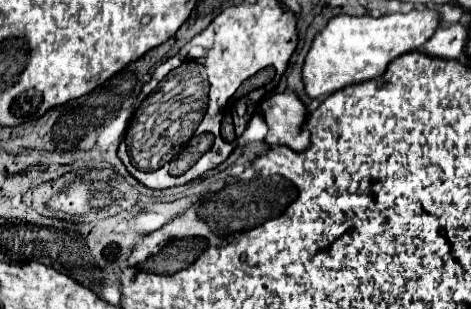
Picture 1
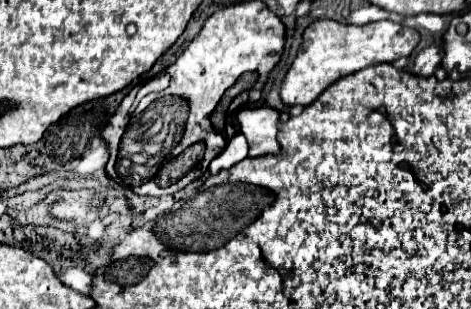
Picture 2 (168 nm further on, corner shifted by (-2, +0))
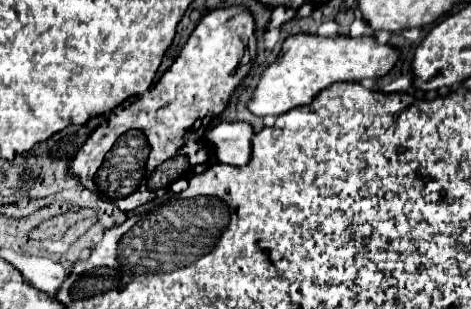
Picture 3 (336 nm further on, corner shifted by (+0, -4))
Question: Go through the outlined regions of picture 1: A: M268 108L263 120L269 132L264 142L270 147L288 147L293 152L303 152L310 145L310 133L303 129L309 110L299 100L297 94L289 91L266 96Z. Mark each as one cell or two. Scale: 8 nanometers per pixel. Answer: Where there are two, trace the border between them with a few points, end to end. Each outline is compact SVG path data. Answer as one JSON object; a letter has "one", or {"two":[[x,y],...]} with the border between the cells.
{"A":"one"}

